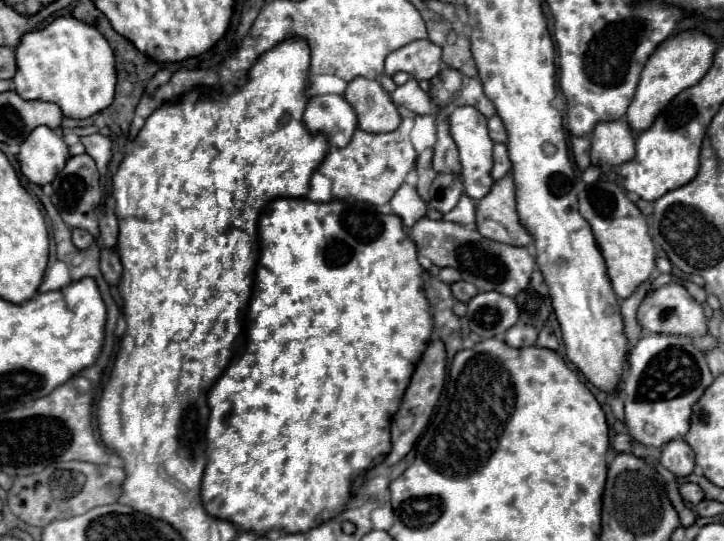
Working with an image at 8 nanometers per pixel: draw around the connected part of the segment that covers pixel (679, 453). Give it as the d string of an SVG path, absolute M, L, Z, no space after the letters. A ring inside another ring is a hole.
M673 439L663 445L661 465L677 477L687 477L689 473L693 473L695 467L693 449L689 449L689 445L683 439Z

